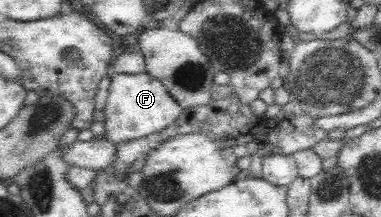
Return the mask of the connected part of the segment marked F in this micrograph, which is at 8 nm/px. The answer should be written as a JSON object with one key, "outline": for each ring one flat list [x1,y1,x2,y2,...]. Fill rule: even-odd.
{"outline":[[145,71,136,74,115,74,112,76,110,86,103,108,106,136,102,138,116,146,135,138,161,132,183,112,180,105,166,91,166,87]]}

